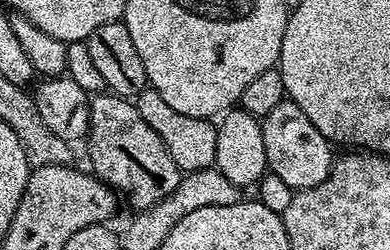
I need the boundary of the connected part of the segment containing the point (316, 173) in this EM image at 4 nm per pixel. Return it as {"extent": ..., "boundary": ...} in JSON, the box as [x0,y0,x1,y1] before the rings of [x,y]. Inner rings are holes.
{"extent":[260,101,335,192],"boundary":[[[291,101],[280,102],[273,111],[267,112],[267,116],[260,119],[263,132],[263,152],[267,152],[268,173],[279,176],[283,184],[287,184],[294,192],[299,190],[313,190],[323,180],[329,178],[329,173],[335,161],[334,147],[307,120],[307,115],[299,104]]]}

